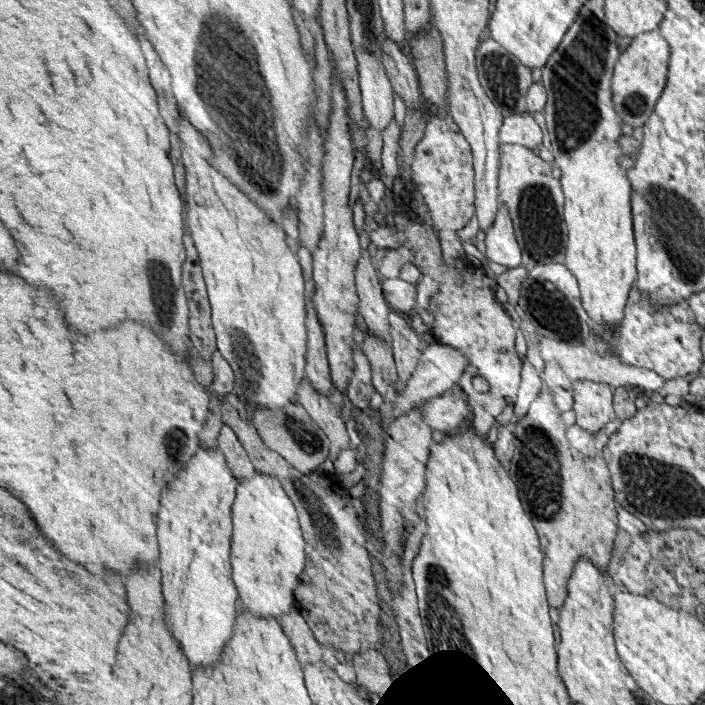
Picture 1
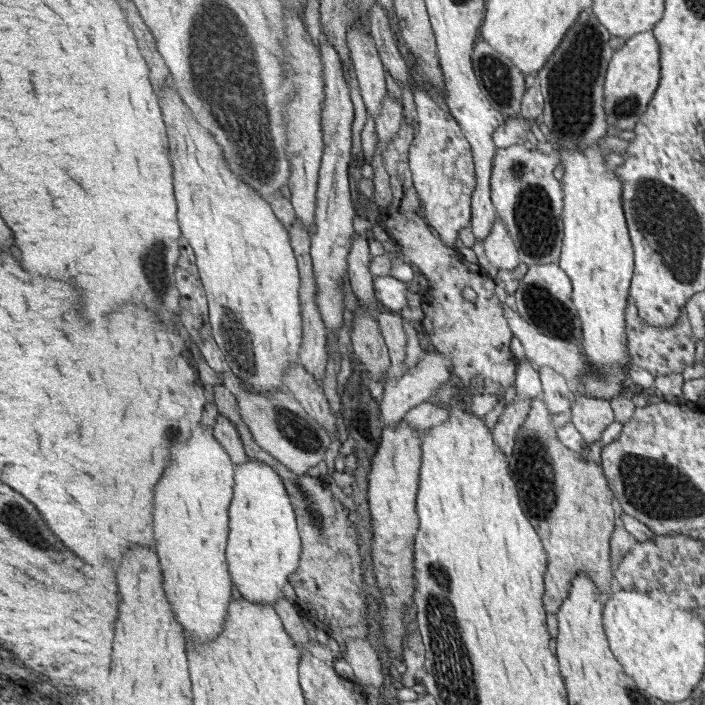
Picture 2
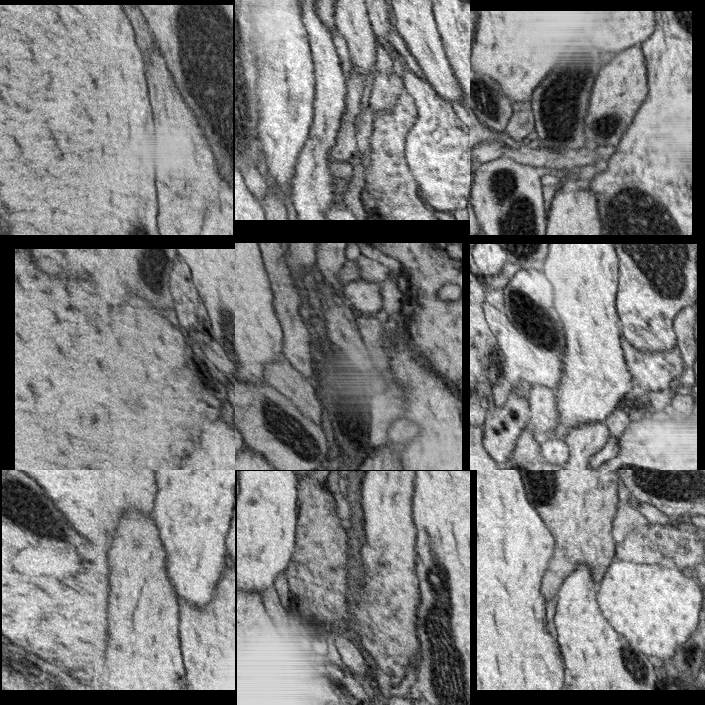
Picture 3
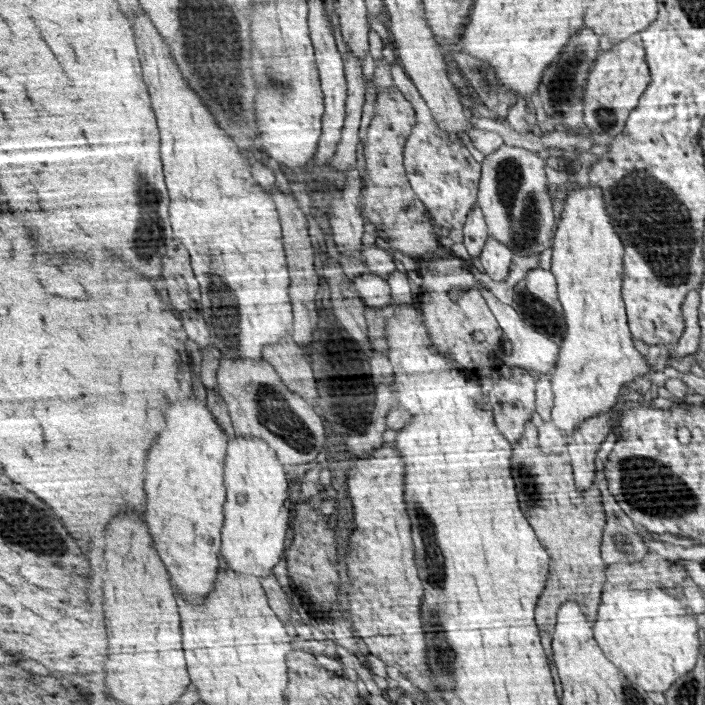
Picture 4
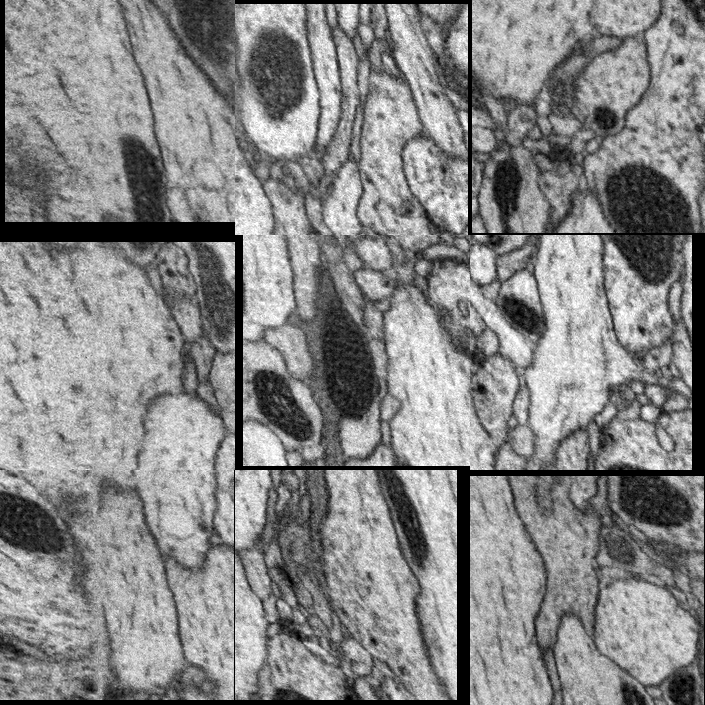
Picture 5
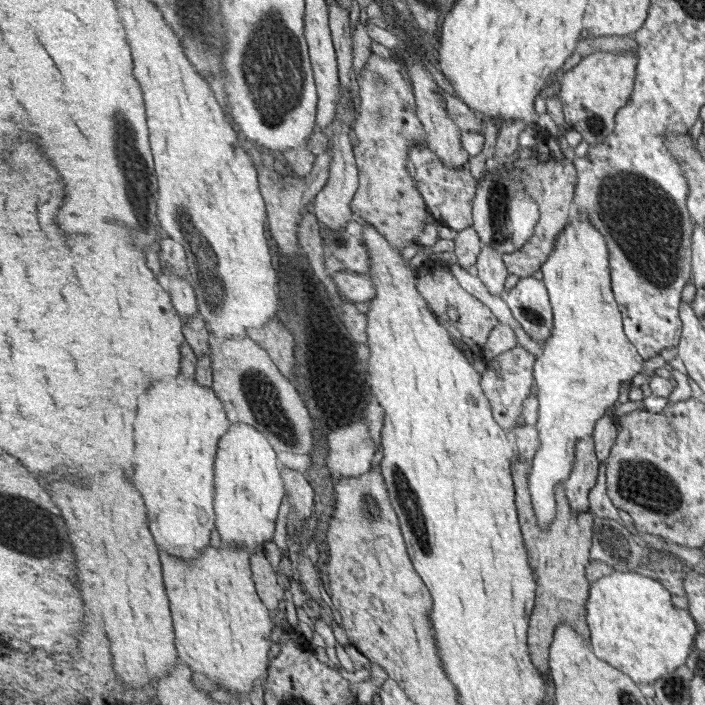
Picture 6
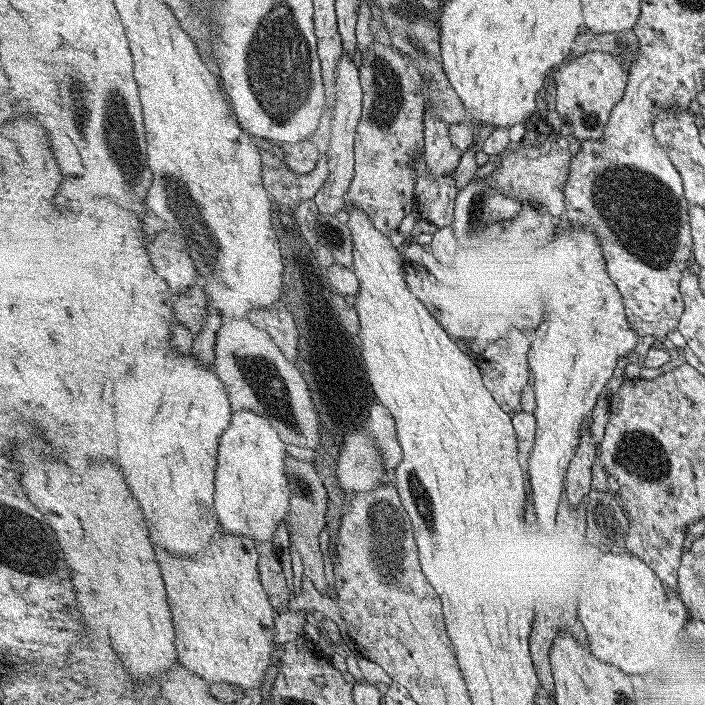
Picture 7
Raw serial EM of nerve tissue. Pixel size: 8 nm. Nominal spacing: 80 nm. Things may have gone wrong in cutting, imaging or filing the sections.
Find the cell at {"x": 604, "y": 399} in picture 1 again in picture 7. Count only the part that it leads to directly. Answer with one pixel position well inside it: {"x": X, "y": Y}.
{"x": 580, "y": 469}

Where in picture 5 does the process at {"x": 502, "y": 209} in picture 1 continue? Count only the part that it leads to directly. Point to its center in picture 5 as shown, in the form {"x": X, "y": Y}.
{"x": 482, "y": 264}

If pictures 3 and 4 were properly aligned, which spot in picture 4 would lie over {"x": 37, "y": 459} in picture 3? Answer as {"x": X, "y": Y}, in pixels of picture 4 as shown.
{"x": 23, "y": 449}

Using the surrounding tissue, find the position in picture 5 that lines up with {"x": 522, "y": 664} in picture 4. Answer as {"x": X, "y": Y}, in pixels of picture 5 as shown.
{"x": 527, "y": 667}

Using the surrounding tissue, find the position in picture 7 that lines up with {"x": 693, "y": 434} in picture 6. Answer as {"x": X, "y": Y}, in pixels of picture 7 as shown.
{"x": 692, "y": 402}

